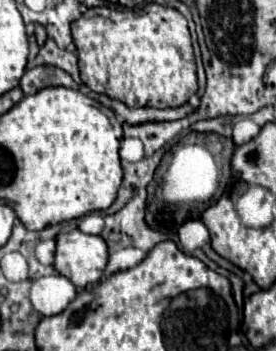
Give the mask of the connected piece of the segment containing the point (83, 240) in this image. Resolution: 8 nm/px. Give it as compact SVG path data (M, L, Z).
M73 229L57 237L55 269L79 289L101 279L107 259L109 249L101 235L87 235Z

